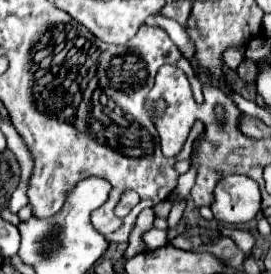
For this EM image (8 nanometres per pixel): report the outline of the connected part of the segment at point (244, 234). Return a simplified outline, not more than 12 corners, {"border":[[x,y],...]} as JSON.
{"border":[[233,229],[229,237],[245,255],[253,251],[255,237],[249,231]]}

